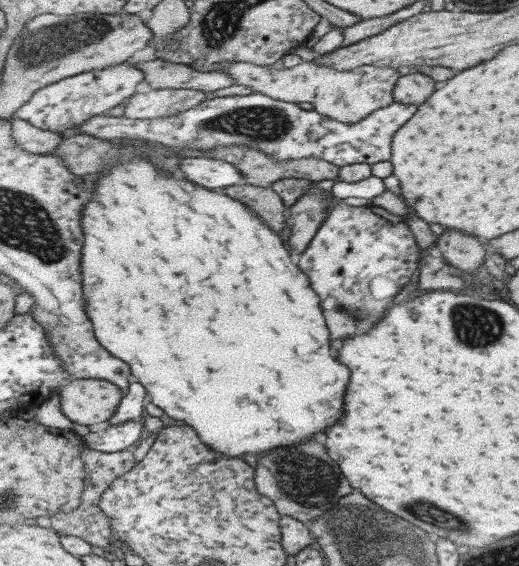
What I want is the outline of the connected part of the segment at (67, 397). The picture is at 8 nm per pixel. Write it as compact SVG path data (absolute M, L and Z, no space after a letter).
M93 378L70 380L59 393L65 416L83 426L108 422L125 395L119 385Z

